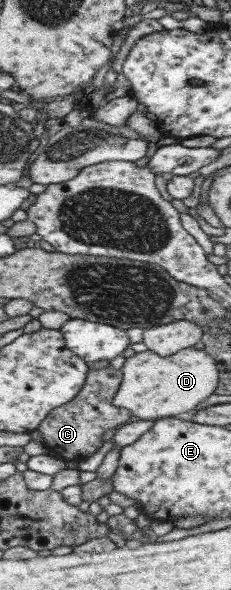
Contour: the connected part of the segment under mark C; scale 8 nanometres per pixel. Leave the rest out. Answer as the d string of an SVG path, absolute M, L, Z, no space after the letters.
M105 368L90 369L81 392L66 405L52 410L39 425L47 449L58 460L84 460L98 452L103 446L102 438L107 430L118 429L123 425L137 421L130 410L114 406L113 398L122 383L122 369Z

